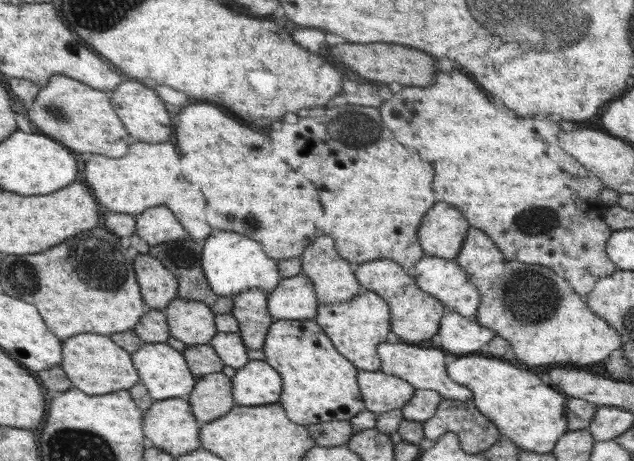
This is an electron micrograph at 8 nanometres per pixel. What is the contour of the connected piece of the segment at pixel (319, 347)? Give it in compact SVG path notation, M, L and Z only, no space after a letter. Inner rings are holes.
M274 320L268 329L263 346L264 361L279 371L283 378L282 400L279 406L286 410L287 418L302 426L328 421L349 421L356 414L362 413L364 397L359 387L359 370L340 354L326 331L315 320Z

